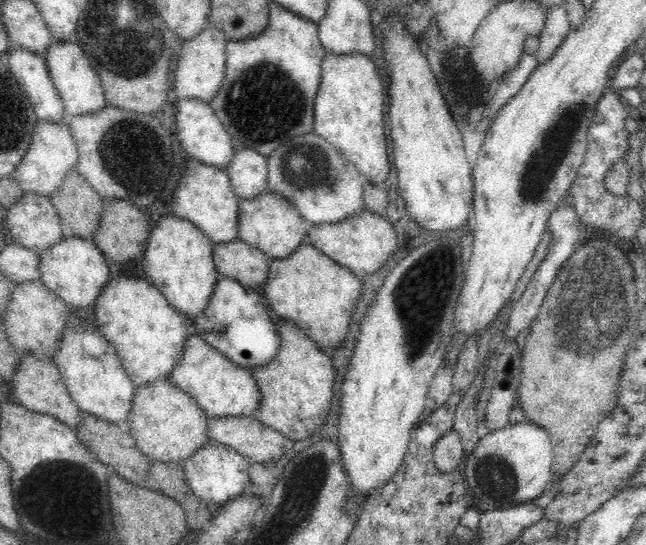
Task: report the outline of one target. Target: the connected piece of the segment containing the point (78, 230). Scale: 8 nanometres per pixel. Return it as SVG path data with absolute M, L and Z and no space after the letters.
M74 168L64 182L50 195L60 217L63 238L91 239L98 230L104 200Z

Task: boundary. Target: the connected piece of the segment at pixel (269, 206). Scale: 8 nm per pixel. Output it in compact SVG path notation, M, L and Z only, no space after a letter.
M268 190L252 200L239 199L238 222L237 238L250 246L260 248L269 260L290 256L300 244L306 242L308 231L313 227L312 223L300 216L288 199L272 190Z

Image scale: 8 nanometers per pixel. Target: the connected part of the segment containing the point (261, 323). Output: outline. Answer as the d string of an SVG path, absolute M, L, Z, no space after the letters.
M219 275L210 302L194 322L198 328L197 334L204 342L221 352L235 366L252 370L266 366L277 356L281 338L276 320L261 291Z

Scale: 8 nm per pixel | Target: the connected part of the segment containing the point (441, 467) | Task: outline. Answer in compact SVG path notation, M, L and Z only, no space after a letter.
M452 429L436 441L432 461L440 473L449 473L462 467L465 454L461 437Z

